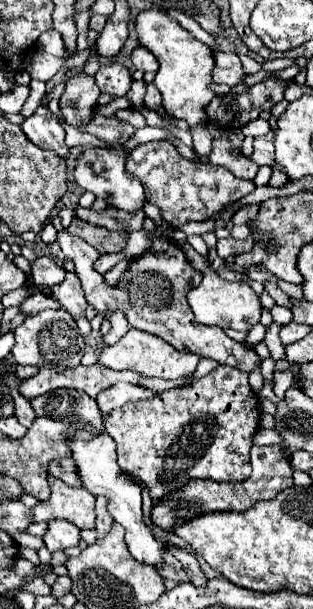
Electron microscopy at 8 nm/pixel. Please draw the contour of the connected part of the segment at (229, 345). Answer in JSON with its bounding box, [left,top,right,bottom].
[58,230,262,374]

